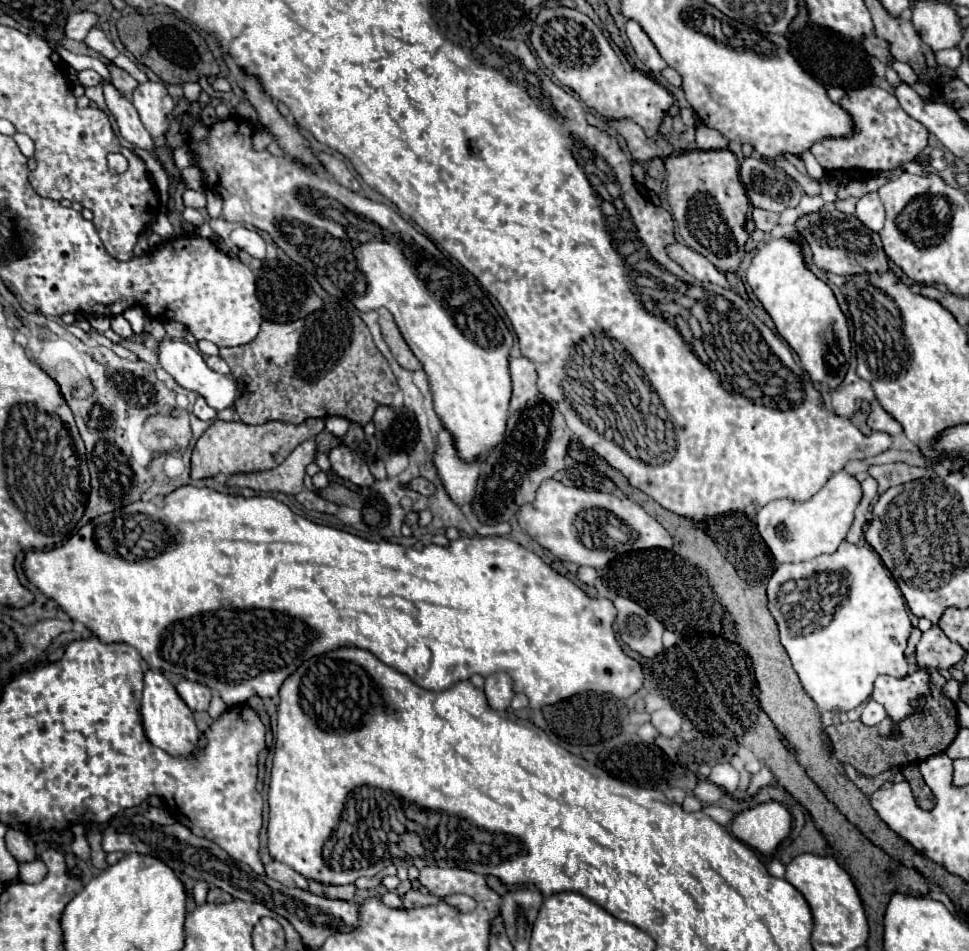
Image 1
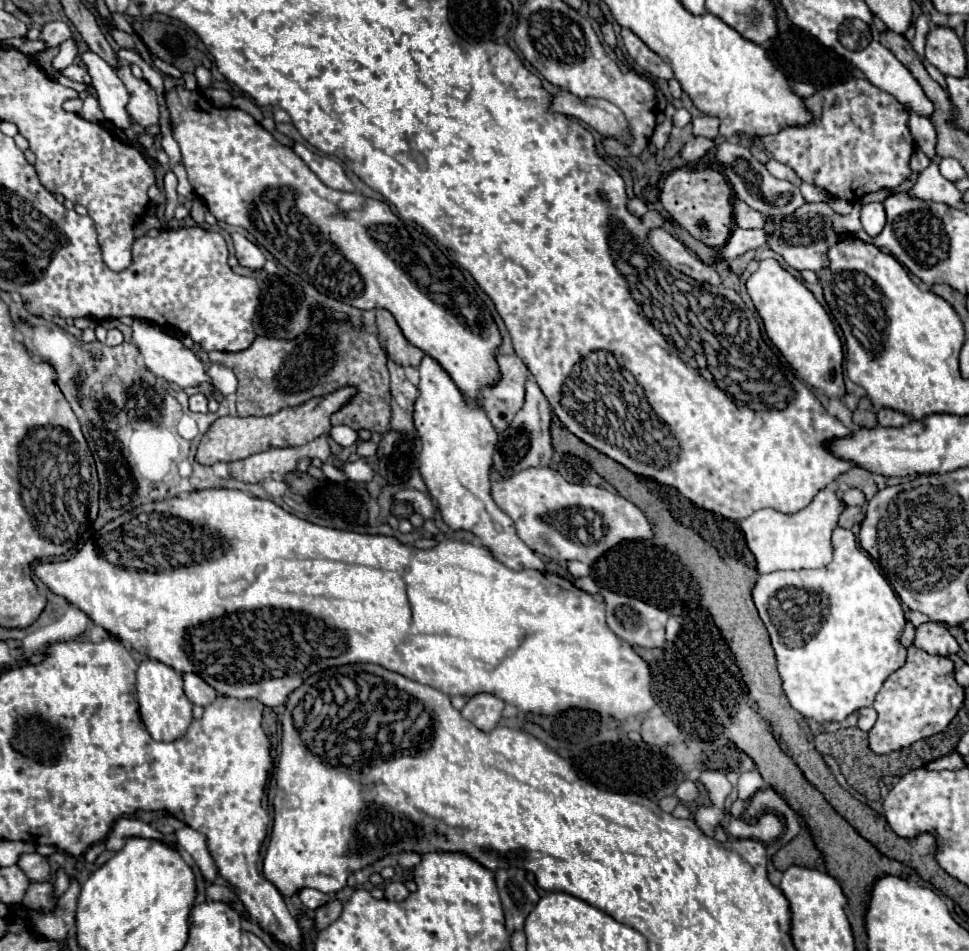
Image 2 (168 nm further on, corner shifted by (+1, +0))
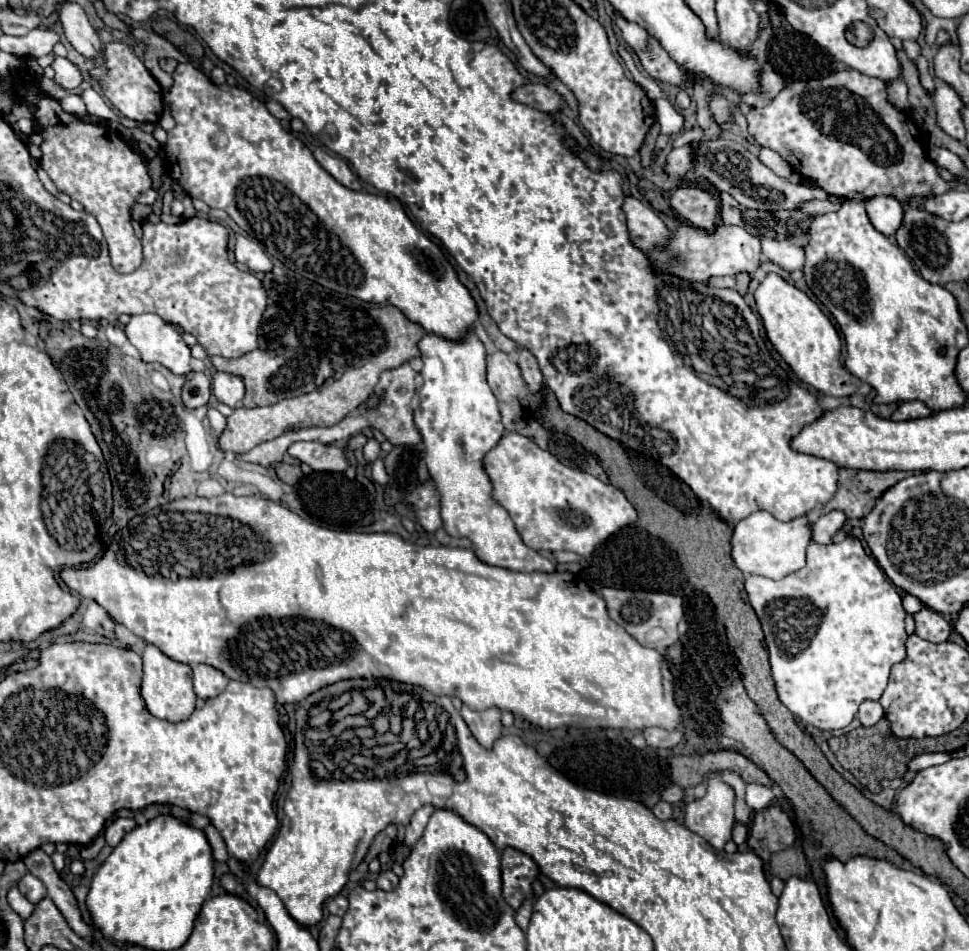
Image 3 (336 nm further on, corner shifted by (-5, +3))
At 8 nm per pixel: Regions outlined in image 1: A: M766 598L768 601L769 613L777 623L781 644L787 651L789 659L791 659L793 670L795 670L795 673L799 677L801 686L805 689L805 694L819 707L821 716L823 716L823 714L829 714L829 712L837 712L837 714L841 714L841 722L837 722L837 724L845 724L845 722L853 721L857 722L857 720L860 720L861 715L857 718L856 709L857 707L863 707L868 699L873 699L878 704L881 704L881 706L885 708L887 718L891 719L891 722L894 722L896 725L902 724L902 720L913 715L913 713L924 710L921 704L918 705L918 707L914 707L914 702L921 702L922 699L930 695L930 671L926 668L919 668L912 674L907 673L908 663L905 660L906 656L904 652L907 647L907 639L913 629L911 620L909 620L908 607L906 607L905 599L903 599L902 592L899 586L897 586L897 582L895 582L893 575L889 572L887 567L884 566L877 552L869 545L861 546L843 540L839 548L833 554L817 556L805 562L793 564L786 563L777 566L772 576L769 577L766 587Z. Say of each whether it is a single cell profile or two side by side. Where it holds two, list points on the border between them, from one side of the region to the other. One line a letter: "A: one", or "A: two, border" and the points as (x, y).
A: two, border (907, 673), (901, 677), (885, 673), (881, 674), (873, 683), (870, 698)

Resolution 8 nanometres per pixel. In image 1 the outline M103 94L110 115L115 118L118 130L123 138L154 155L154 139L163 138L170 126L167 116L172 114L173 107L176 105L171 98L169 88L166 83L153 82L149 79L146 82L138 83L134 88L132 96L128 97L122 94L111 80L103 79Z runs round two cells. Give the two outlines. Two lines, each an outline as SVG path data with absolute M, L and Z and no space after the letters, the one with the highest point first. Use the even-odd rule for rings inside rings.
M103 79L103 94L110 115L115 118L118 130L123 138L154 155L154 139L141 123L132 99L122 94L111 80Z
M147 79L146 82L138 83L130 97L141 123L153 139L163 138L170 126L167 116L172 114L176 102L168 90L166 83Z

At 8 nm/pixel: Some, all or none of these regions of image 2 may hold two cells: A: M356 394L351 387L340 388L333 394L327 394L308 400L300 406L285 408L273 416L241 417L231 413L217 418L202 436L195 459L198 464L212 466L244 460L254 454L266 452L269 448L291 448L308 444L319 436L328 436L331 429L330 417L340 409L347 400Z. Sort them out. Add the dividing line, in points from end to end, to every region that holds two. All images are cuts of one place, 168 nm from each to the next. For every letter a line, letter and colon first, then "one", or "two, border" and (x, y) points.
A: one

